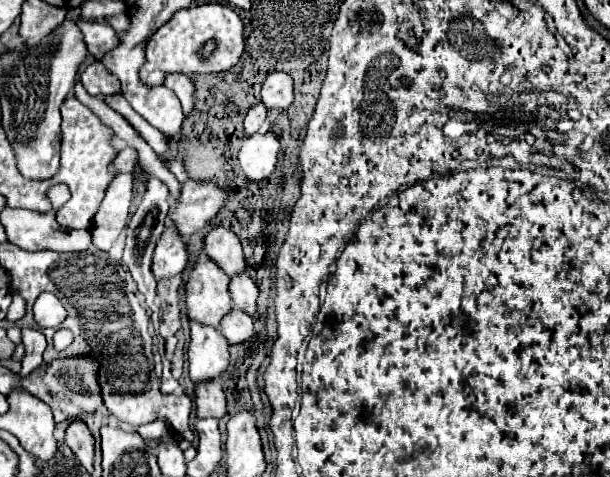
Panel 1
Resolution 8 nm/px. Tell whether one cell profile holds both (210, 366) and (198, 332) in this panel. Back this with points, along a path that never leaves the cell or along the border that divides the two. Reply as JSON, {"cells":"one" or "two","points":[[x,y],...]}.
{"cells":"one","points":[[206,363]]}

